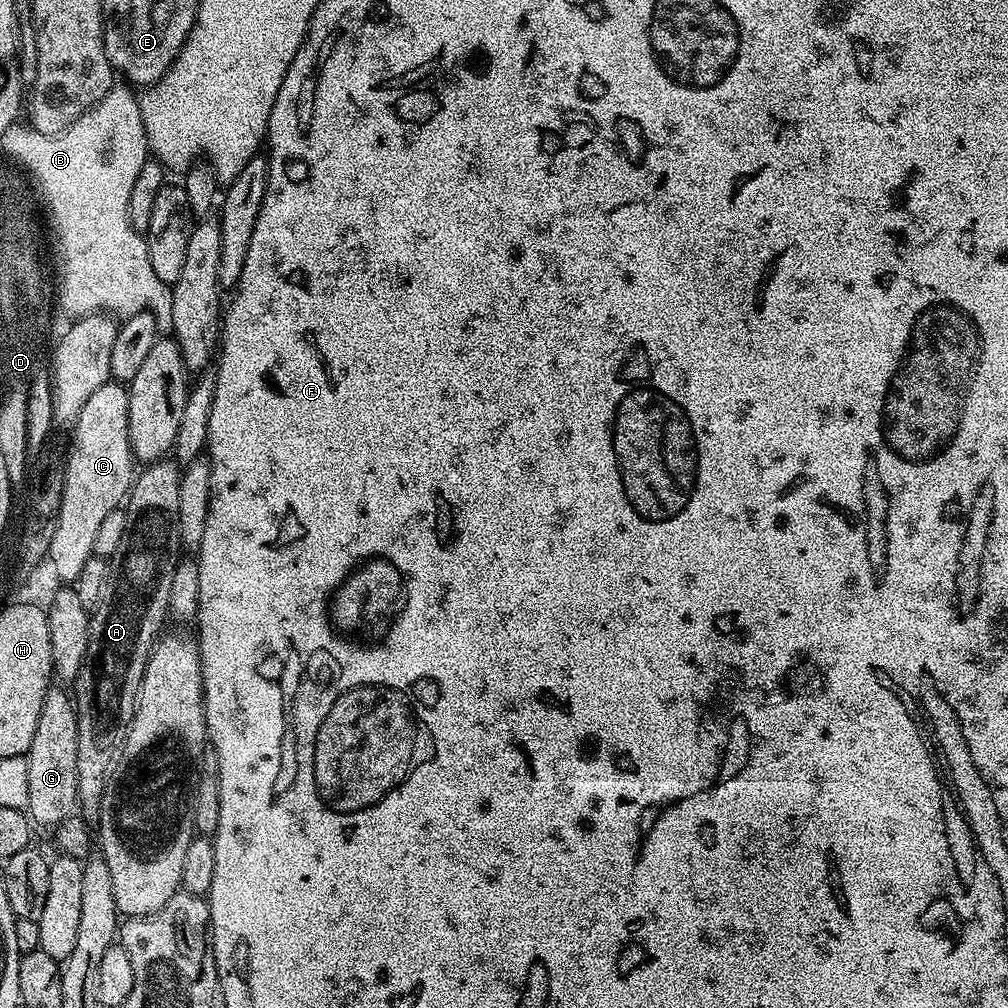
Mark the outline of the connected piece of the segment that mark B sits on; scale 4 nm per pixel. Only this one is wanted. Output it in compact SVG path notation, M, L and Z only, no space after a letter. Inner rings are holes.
M113 83L109 92L86 114L82 114L66 130L51 136L36 132L30 126L17 127L13 135L14 147L21 156L29 158L38 180L34 183L48 203L56 236L60 239L60 260L64 269L60 272L60 304L72 318L93 314L111 314L127 318L139 312L152 312L156 327L168 330L172 327L172 294L169 285L163 284L150 266L148 241L134 230L130 222L130 190L138 170L150 159L146 130L142 126L140 101L137 93L127 83ZM80 276L112 276L112 288L80 288Z

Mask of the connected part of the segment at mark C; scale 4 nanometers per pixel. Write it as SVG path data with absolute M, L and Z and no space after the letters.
M116 382L98 386L86 406L82 406L82 414L78 414L76 425L71 428L72 445L66 448L66 463L62 469L64 478L64 493L60 499L60 513L57 518L57 528L54 538L50 538L47 552L51 554L62 576L71 576L73 581L82 574L82 566L92 557L94 537L98 534L106 514L117 511L125 503L134 479L134 457L130 438L128 437L128 390L116 392Z

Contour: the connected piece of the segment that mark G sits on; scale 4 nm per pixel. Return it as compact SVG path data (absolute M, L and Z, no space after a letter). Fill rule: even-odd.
M52 686L49 687L48 692L46 694L46 698L43 699L42 711L38 716L38 723L35 726L34 730L34 739L31 742L30 750L26 753L28 758L27 764L27 812L32 822L35 825L42 826L51 826L51 828L57 827L63 821L67 820L67 818L75 813L75 810L78 806L78 798L77 798L77 716L76 716L76 708L75 701L60 688L56 688L60 686Z

